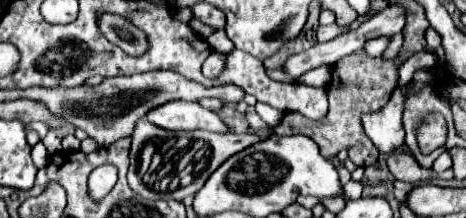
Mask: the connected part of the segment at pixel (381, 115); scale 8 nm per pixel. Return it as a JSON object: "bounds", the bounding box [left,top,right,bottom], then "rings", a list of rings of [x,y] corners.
{"bounds":[362,88,406,154],"rings":[[[396,88],[392,92],[390,102],[376,114],[366,114],[362,118],[362,126],[368,138],[378,146],[382,154],[390,154],[404,144],[404,128],[402,128],[402,106],[406,100],[406,88]]]}

